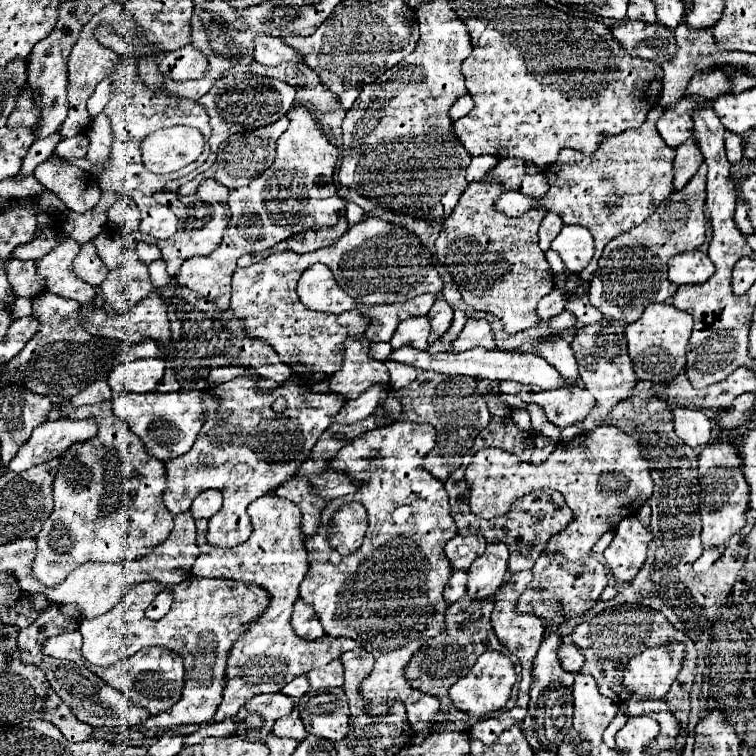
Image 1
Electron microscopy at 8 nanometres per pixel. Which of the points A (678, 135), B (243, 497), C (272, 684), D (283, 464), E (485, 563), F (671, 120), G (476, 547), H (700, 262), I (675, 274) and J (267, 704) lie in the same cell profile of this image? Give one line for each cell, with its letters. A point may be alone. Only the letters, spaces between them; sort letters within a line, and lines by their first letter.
A F
B D
C
E
G
H I
J

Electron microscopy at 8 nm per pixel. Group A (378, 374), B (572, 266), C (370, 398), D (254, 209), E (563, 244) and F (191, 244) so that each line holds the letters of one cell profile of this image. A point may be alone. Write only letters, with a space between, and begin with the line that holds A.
A
B E
C
D
F

